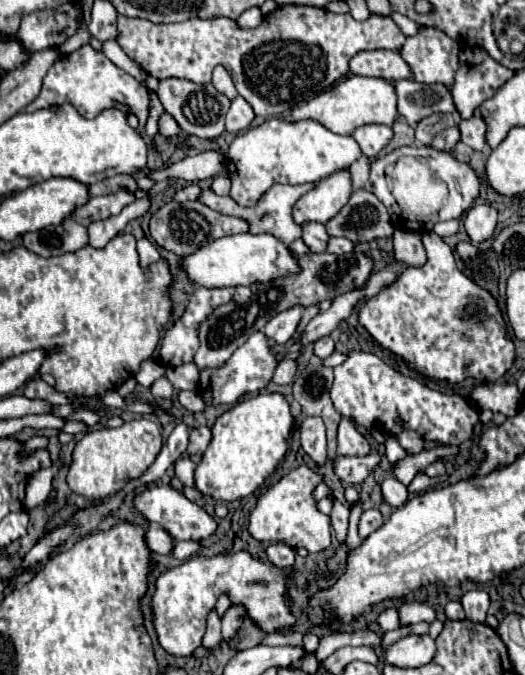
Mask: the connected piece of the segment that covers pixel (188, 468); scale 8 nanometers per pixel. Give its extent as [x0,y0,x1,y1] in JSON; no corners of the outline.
[176,456,196,486]

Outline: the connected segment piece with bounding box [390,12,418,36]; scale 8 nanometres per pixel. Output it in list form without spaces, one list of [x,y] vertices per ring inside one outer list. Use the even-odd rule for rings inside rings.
[[[392,12],[390,14],[390,18],[398,24],[398,28],[406,34],[406,36],[414,36],[416,34],[416,28],[418,28],[418,24],[416,22],[412,22],[410,18],[406,18],[404,14],[398,14],[398,12]]]

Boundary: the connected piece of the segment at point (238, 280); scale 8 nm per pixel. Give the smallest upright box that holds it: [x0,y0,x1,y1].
[178,232,300,288]

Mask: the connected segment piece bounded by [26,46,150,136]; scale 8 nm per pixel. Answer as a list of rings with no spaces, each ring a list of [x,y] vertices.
[[[82,46],[72,54],[62,54],[52,64],[48,74],[44,76],[38,98],[26,106],[26,112],[50,108],[52,104],[72,104],[84,118],[98,116],[106,108],[120,108],[122,112],[132,112],[140,118],[140,136],[144,136],[142,126],[148,120],[150,94],[136,78],[114,66],[108,58],[92,58],[92,50],[84,50]]]

